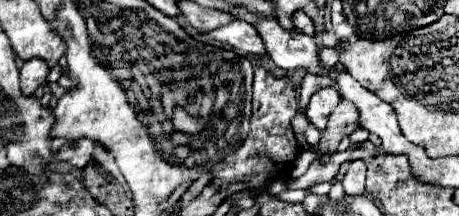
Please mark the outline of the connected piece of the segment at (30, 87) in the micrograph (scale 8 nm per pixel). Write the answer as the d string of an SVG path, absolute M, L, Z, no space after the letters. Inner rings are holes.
M27 60L21 66L21 90L25 96L33 96L33 92L47 80L49 68L43 60Z

